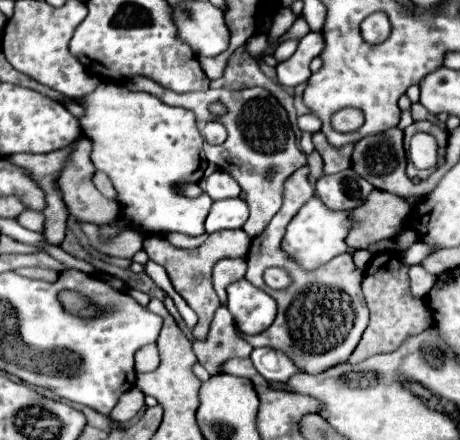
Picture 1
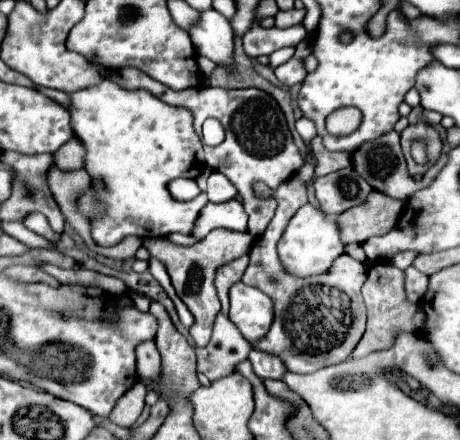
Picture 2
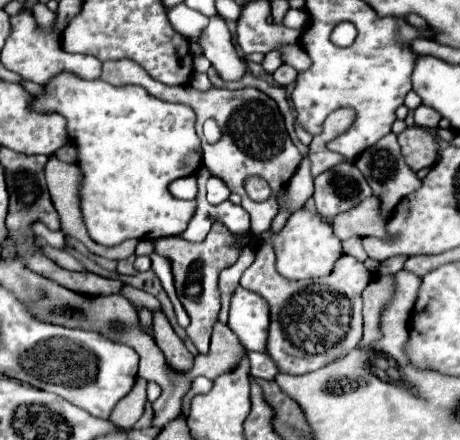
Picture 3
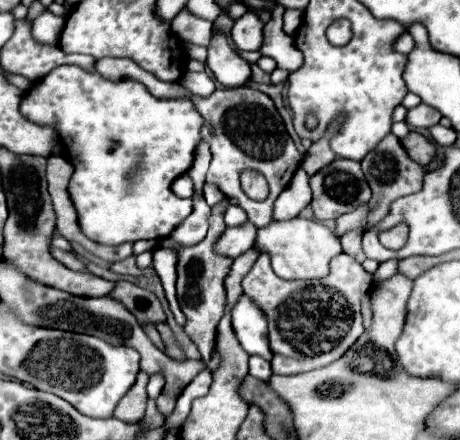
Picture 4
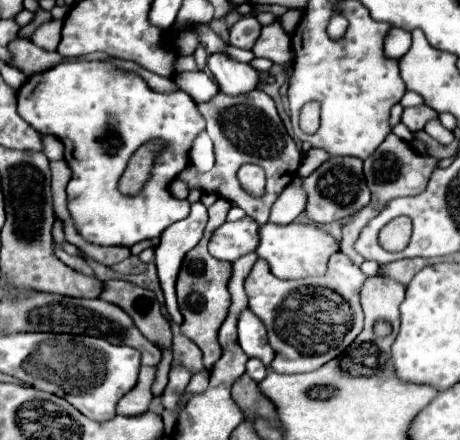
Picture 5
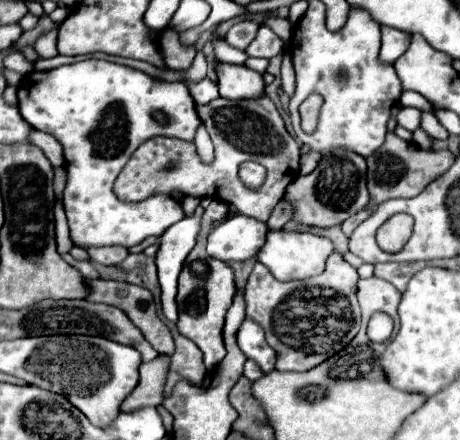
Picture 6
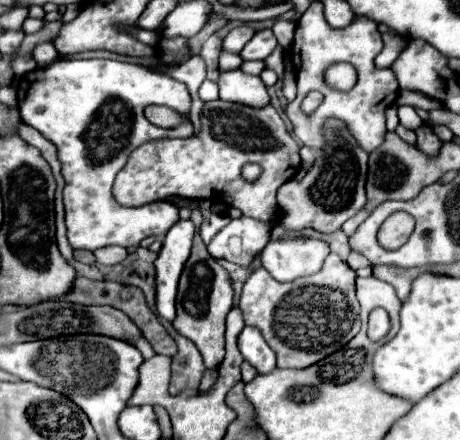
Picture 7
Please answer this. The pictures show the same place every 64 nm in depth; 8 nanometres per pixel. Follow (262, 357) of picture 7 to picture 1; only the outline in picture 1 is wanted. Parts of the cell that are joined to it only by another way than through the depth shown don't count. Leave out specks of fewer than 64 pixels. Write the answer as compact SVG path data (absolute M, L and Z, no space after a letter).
M238 280L228 286L228 310L240 332L254 336L274 322L276 300L248 280Z

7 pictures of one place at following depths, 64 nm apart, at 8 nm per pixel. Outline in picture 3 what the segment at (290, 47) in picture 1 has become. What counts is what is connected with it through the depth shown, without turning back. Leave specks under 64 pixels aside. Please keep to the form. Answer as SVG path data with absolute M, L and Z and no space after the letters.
M268 52L266 56L264 56L264 62L262 62L262 68L266 70L266 72L274 72L278 66L282 64L282 60L280 60L280 54L278 52Z

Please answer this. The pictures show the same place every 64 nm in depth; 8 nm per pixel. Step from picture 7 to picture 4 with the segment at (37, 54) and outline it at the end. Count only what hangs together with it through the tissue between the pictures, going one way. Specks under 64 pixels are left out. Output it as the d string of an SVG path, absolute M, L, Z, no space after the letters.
M42 12L34 24L32 24L32 36L40 42L40 44L50 44L50 46L56 46L58 40L60 40L60 34L62 34L62 28L64 28L64 18L58 18L54 16L52 12Z

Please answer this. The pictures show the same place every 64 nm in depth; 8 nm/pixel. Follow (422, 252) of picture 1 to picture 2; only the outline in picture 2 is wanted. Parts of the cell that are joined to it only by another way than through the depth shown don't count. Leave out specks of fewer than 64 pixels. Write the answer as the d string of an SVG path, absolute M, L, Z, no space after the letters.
M404 252L404 254L396 254L396 256L390 260L390 264L396 266L396 268L400 268L400 270L406 270L406 268L412 264L414 258L416 258L414 252Z

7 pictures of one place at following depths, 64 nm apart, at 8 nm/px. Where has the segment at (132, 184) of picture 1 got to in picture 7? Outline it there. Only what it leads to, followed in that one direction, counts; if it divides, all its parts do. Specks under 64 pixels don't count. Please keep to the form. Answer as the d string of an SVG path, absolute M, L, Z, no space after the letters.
M64 60L24 74L16 86L22 122L36 128L58 150L64 176L66 236L74 250L104 246L138 246L146 236L164 236L178 222L178 208L166 200L126 208L112 196L112 178L126 164L128 154L150 140L190 136L192 122L178 128L158 128L144 118L144 106L164 104L182 114L190 112L188 88L164 72L124 62Z

